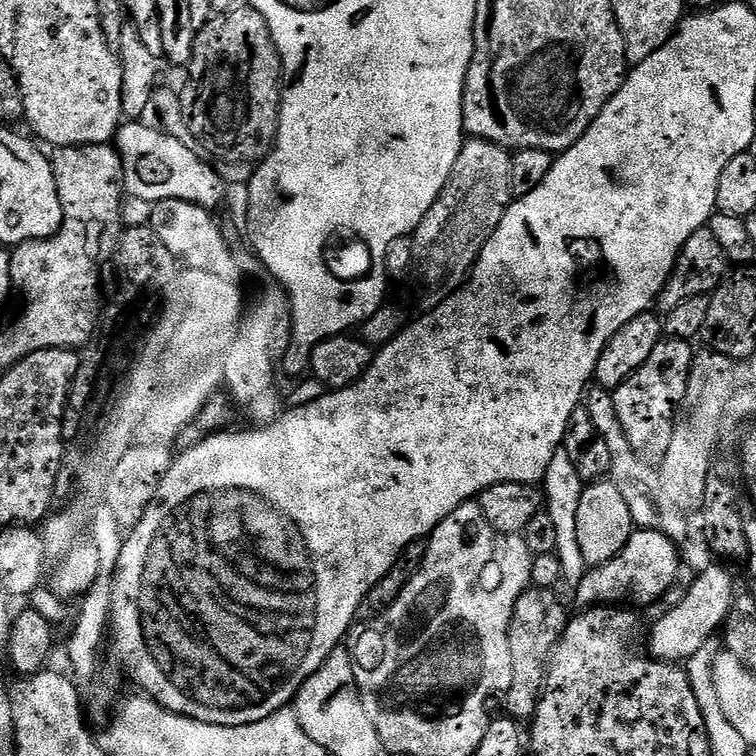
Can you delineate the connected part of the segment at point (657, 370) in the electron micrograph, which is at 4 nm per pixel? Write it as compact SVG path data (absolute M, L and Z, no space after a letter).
M661 338L658 346L650 353L650 358L626 378L612 392L614 410L618 410L618 422L626 430L626 439L630 442L634 454L642 462L658 466L666 458L666 449L670 447L670 438L674 438L676 413L686 394L688 375L694 355L693 345L687 340Z

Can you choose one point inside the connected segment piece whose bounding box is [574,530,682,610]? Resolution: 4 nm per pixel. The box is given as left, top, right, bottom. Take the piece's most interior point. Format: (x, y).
(646, 567)

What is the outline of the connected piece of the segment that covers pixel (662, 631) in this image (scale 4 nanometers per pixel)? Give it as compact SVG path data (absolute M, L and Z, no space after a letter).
M713 562L708 570L695 573L693 584L687 585L686 598L678 606L667 609L664 617L652 628L651 659L669 662L687 662L702 646L713 639L712 635L723 629L734 599L732 576L720 562Z

